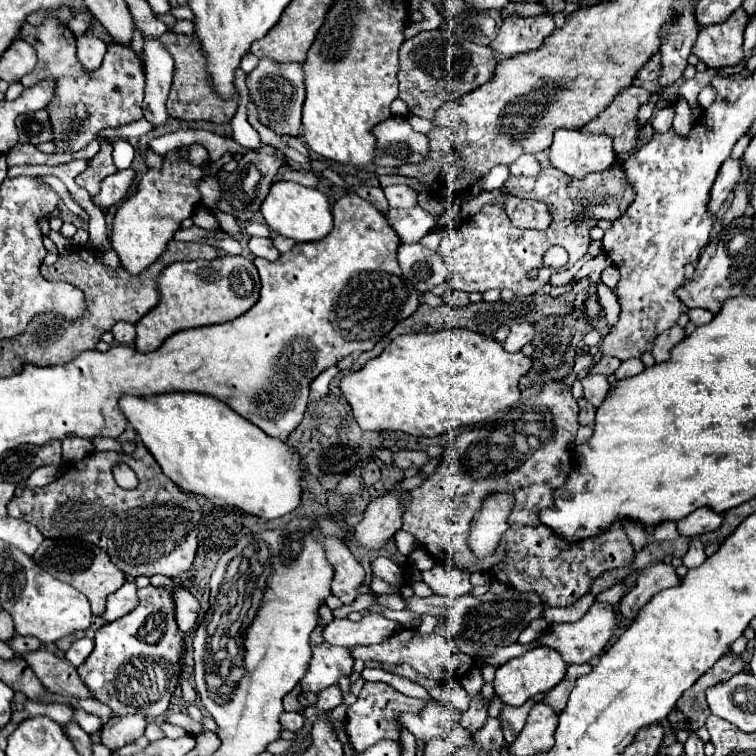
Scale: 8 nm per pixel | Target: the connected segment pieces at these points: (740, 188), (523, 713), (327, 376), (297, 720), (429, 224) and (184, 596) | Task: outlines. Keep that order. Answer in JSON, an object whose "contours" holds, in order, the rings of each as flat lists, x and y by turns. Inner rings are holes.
{"contours":[[[741,183,741,185,737,185,737,189,735,189,735,199,731,201,731,207,729,207,727,213,721,217,721,225,727,227,733,219,743,217,745,209,747,209,747,185]],[[539,695,539,697,535,697,535,699,529,699,525,705,521,705,521,707,503,707,501,709,501,721,503,721,503,733,505,733,505,741,511,745,515,739,517,739,517,735,521,733,521,729,523,729,523,725,525,725,525,719,527,719,527,715,529,715,529,709,533,707,533,703,535,701,543,701,543,697,545,695]],[[331,367,331,369,325,369,321,375,317,375,317,377,313,379,313,383,311,383,311,393,319,395,319,397,329,395,329,383,331,383,331,379,333,379,338,372,338,367]],[[281,713,281,725,283,729,301,729,303,715,301,713]],[[419,203,411,209,389,209,387,219,395,227,403,243,417,243,425,233,435,227,435,217]],[[153,575,151,577,151,585,155,587,163,587,171,593,173,603,175,603,175,621,179,625,179,631,187,633,191,631,191,627,197,621,197,613,199,613,199,601,181,585,177,585,173,579,163,577,163,575]]]}

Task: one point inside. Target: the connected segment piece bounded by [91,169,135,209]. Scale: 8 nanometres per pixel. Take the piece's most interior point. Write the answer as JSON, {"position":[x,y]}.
{"position":[114,188]}

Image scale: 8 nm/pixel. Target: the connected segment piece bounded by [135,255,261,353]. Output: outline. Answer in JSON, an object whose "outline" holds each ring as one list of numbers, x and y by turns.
{"outline":[[223,255,215,261,189,261,173,263,163,269,159,277,161,301,137,323,135,347,141,353,151,353,163,345,163,341,183,329,227,323,245,315,259,301,261,281,253,261,243,257]]}

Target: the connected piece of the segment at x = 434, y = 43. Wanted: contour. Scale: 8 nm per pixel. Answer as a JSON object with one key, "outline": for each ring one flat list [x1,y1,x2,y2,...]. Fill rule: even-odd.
{"outline":[[447,29,421,31,419,35,403,41,399,49,399,63,399,97,409,105,413,115,423,119,433,119,441,105,467,95,483,83,493,81,497,67,491,47,481,47,459,39]]}

